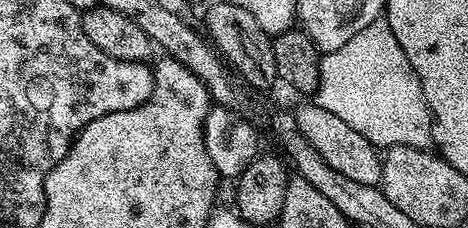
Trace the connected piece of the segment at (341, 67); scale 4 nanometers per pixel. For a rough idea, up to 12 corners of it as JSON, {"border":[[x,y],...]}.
{"border":[[386,20],[321,57],[317,106],[377,147],[433,145]]}

